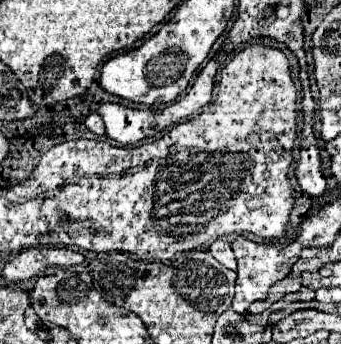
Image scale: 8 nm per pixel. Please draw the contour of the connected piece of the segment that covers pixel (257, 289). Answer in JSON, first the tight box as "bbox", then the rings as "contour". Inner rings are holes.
{"bbox":[231,237,299,313],"contour":[[[237,237],[231,247],[233,247],[235,259],[237,259],[237,287],[235,287],[235,297],[233,297],[231,309],[237,313],[245,313],[251,303],[267,299],[269,287],[273,283],[277,283],[279,279],[283,279],[291,271],[293,263],[299,257],[297,255],[299,245],[255,243],[255,241],[249,241],[245,237]]]}

